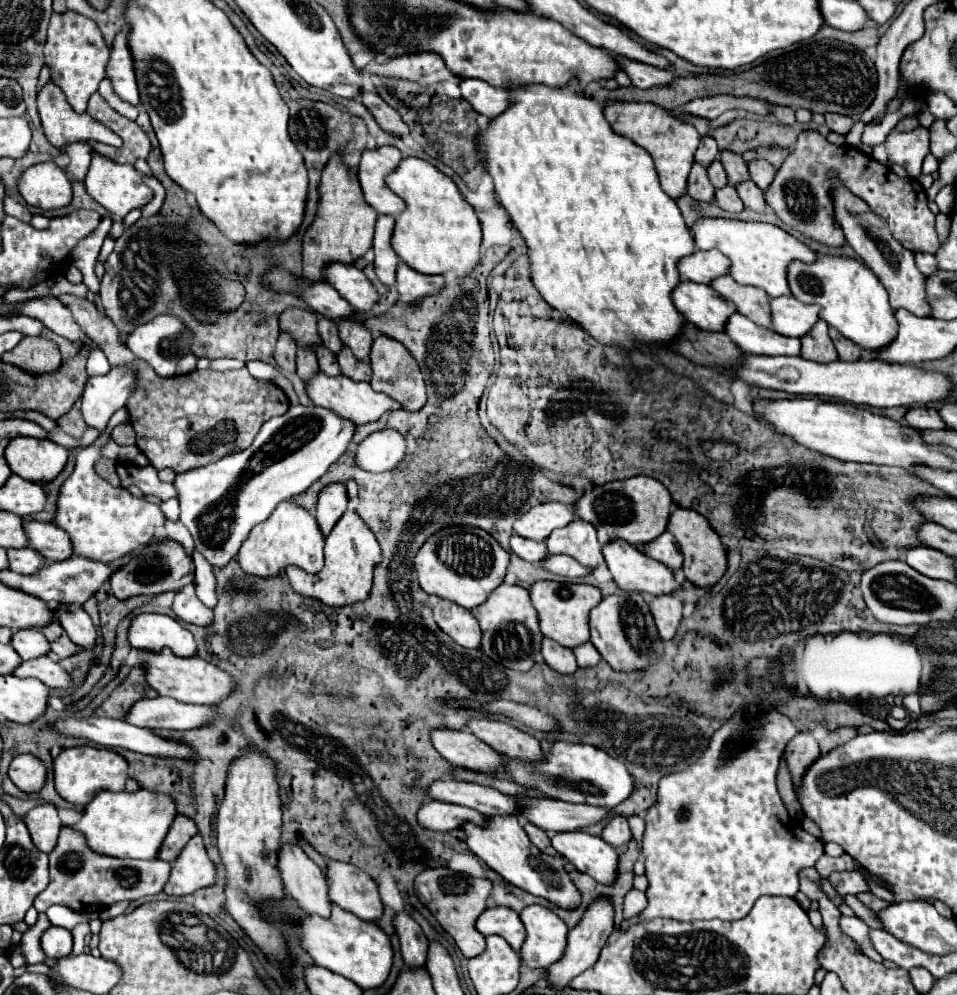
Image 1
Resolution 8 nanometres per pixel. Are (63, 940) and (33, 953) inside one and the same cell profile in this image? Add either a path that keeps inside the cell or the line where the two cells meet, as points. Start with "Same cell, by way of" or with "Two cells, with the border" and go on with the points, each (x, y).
Two cells, with the border (46, 957), (45, 952), (41, 947), (40, 940), (43, 936), (43, 933), (49, 927), (52, 926)

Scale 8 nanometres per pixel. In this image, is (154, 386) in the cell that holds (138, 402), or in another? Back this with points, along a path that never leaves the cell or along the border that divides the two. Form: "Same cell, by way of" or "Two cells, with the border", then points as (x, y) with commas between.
Same cell, by way of (152, 400)

